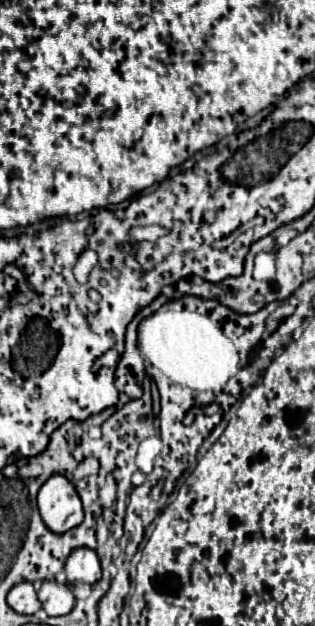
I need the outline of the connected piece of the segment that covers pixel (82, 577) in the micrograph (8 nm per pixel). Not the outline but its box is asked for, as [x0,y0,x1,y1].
[66,548,102,586]

